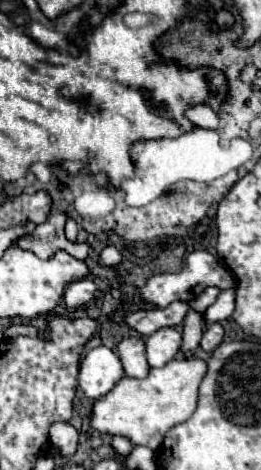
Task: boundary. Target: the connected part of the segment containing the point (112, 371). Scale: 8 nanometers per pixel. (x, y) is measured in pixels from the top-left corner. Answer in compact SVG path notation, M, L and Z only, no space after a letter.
M98 346L86 354L80 364L78 384L88 398L100 398L108 394L116 382L124 376L124 368L114 350Z

